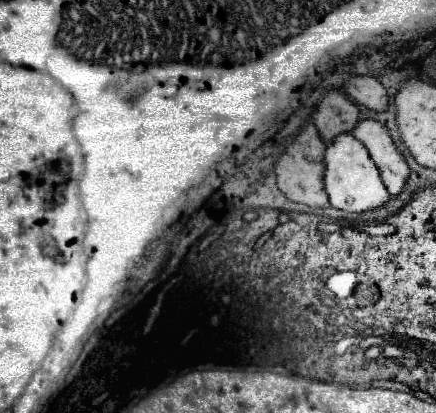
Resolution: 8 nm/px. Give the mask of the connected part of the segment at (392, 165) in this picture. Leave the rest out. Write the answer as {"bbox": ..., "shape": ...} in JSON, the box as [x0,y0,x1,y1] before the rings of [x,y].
{"bbox":[354,119,410,195],"shape":[[[362,119],[358,129],[354,129],[354,137],[368,149],[372,161],[378,165],[388,193],[400,195],[410,177],[410,167],[402,153],[396,149],[388,131],[372,119]]]}

